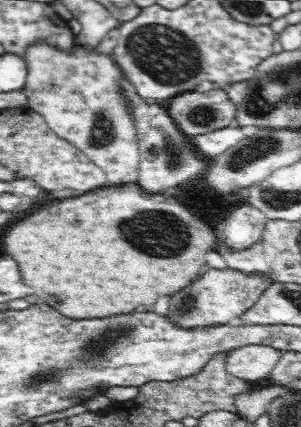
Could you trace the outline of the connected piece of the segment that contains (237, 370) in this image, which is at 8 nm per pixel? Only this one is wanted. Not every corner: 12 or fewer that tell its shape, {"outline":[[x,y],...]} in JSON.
{"outline":[[237,347],[226,355],[231,377],[252,385],[268,382],[283,351]]}

